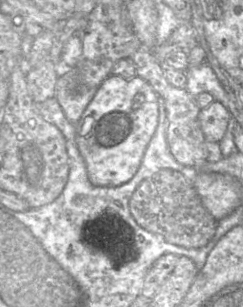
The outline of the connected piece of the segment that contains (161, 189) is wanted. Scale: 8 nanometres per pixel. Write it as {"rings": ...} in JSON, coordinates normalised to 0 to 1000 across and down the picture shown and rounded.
{"rings":[[[663,550],[584,590],[535,648],[531,684],[547,717],[601,749],[778,811],[848,801],[885,769],[897,730],[835,671],[798,590],[708,550]]]}

